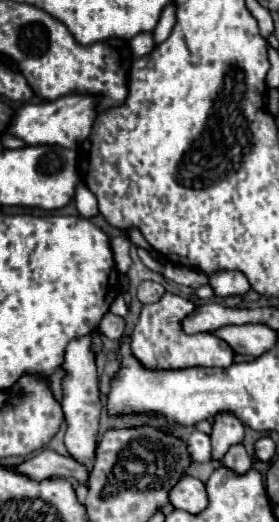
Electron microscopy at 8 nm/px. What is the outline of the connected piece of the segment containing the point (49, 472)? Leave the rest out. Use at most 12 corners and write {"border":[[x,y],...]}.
{"border":[[42,450],[18,466],[34,480],[76,478],[88,468],[72,456]]}

